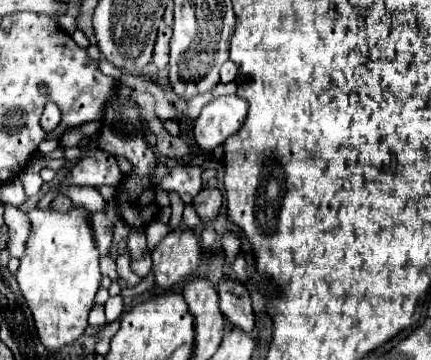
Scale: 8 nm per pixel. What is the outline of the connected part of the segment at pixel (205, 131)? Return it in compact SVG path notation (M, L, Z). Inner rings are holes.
M236 95L216 97L210 101L194 127L194 141L204 151L214 151L218 145L222 145L228 135L238 131L246 119L248 103L244 103Z

